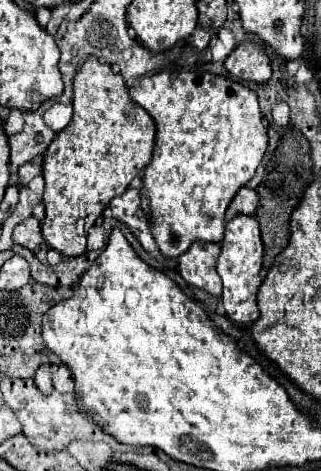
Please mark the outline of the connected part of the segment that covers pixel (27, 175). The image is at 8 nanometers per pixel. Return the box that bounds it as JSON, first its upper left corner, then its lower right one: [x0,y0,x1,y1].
[19,162,41,186]

